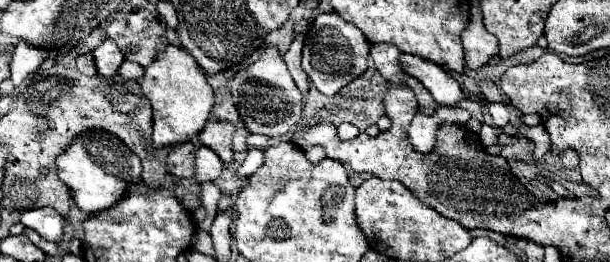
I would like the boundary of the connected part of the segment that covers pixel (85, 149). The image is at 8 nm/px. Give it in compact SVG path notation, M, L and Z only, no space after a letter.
M89 131L83 133L73 145L71 151L65 151L57 159L59 179L71 189L75 205L85 213L99 213L123 199L123 193L141 181L141 161L127 145L121 143L115 135L107 131Z

